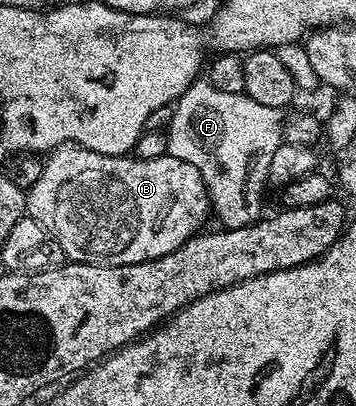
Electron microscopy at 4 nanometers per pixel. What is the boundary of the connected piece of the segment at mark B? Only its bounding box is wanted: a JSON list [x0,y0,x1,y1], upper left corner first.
[26,143,209,266]

